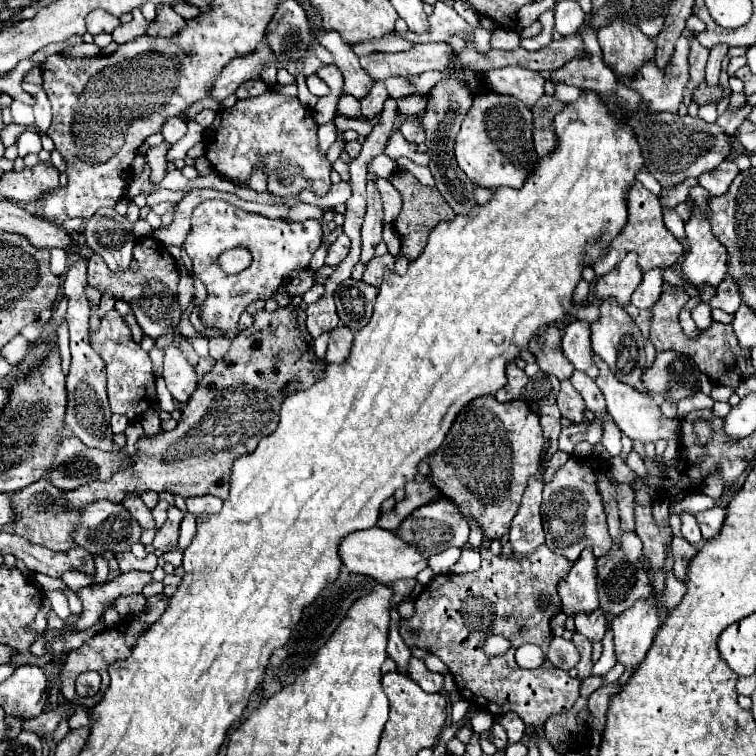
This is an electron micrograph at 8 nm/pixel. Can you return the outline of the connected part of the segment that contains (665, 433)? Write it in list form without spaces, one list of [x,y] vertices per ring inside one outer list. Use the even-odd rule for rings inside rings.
[[[592,355],[600,375],[596,379],[596,385],[600,387],[600,391],[604,393],[606,397],[606,405],[608,405],[608,413],[612,415],[614,423],[620,427],[620,431],[624,435],[628,435],[630,439],[638,439],[642,445],[646,443],[656,443],[660,439],[668,441],[668,439],[678,439],[678,419],[668,419],[662,415],[660,407],[658,407],[658,401],[654,401],[652,397],[648,397],[648,393],[642,393],[642,391],[636,391],[624,383],[620,383],[608,369],[608,365],[598,357],[598,355]]]

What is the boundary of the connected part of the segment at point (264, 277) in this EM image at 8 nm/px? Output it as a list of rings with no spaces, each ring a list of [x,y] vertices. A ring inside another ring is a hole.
[[[206,199],[194,207],[192,229],[184,241],[184,251],[192,259],[194,275],[204,283],[208,297],[200,309],[200,321],[206,327],[218,327],[226,337],[238,333],[240,313],[256,299],[268,299],[280,281],[296,269],[306,269],[314,251],[322,243],[322,225],[318,219],[306,219],[300,223],[288,223],[280,219],[268,219],[258,213],[236,211],[222,199]],[[246,247],[252,253],[252,265],[238,275],[226,275],[216,263],[216,257],[224,249]]]

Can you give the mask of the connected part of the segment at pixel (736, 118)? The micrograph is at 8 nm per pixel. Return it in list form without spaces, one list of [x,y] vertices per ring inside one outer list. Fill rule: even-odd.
[[[748,103],[738,111],[738,113],[724,113],[722,117],[718,117],[716,119],[716,125],[720,125],[722,129],[724,129],[724,133],[728,135],[728,137],[732,137],[734,133],[736,133],[736,129],[740,127],[740,123],[744,121],[744,115],[748,113]]]

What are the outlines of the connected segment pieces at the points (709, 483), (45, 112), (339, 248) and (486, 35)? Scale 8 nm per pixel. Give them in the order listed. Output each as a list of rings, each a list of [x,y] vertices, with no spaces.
[[[710,477],[710,479],[704,481],[704,489],[702,489],[702,493],[708,495],[708,497],[712,497],[712,499],[720,499],[722,489],[724,489],[722,479],[720,479],[720,477]]]
[[[23,82],[22,89],[34,97],[33,113],[36,126],[46,132],[52,121],[51,105],[46,93],[40,86],[31,83]]]
[[[342,233],[342,235],[338,235],[338,239],[330,245],[324,265],[338,265],[338,263],[348,255],[348,251],[350,251],[350,239]]]
[[[478,27],[474,31],[474,41],[472,41],[474,49],[478,49],[478,53],[488,53],[492,47],[490,47],[490,31]]]

